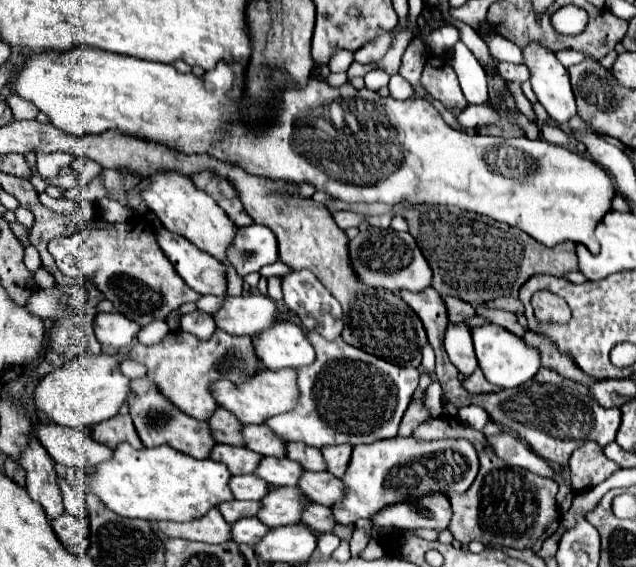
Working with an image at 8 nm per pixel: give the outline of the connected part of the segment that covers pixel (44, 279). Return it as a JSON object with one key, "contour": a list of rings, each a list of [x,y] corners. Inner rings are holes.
{"contour":[[[40,266],[40,268],[36,270],[34,278],[36,278],[36,282],[38,282],[38,286],[40,286],[40,288],[52,288],[52,286],[56,284],[54,276],[52,276],[44,266]]]}

